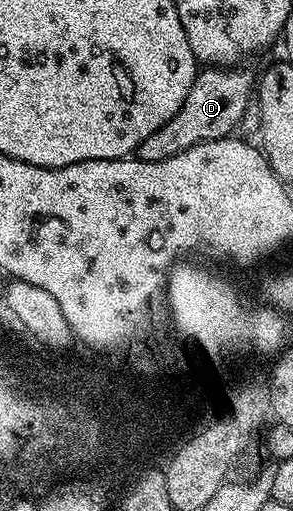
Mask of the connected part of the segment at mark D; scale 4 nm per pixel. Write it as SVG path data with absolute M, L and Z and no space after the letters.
M204 67L198 71L183 107L163 128L156 129L137 146L136 157L143 162L157 163L159 160L170 159L197 143L228 137L234 131L232 128L239 126L244 119L249 108L249 98L252 99L255 88L255 76L253 78L249 71L241 69L245 68Z

